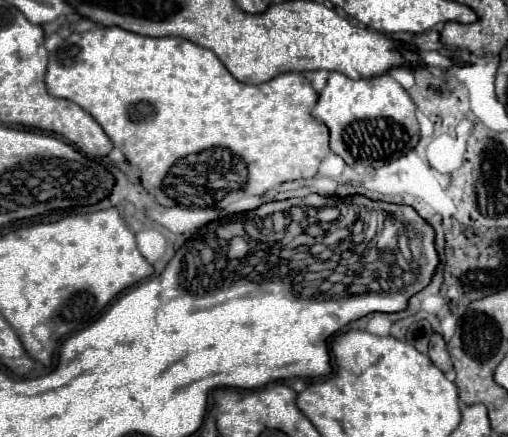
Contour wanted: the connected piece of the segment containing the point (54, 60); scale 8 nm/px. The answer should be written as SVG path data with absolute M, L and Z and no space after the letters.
M96 27L86 33L72 33L68 39L62 41L62 45L50 53L48 69L46 69L46 89L52 97L62 97L68 101L74 101L84 111L88 111L98 125L106 131L106 135L112 139L114 147L122 149L128 165L136 167L140 171L140 181L144 189L154 195L156 203L162 207L226 207L234 201L234 197L244 195L264 195L268 189L284 183L284 181L296 181L314 177L318 171L320 161L330 153L328 147L328 127L320 121L312 119L312 107L318 101L320 93L312 89L312 85L304 79L302 73L280 73L274 79L258 85L240 83L236 81L228 69L220 63L220 59L210 51L204 49L192 41L180 39L180 37L144 37L138 33L124 31L120 27Z

